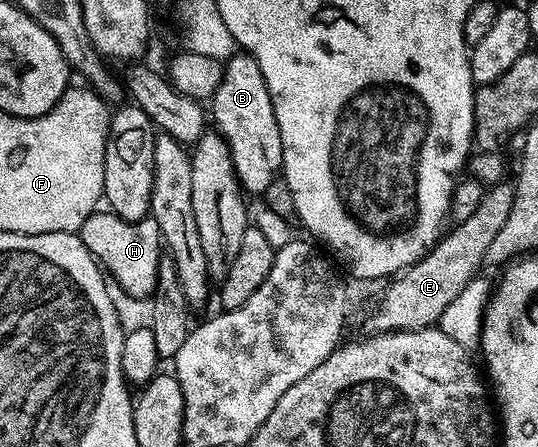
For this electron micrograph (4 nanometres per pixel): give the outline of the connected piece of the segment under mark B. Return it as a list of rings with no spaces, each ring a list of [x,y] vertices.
[[[239,50],[227,57],[223,66],[221,86],[217,86],[215,95],[209,101],[209,116],[225,143],[229,146],[229,154],[233,158],[235,173],[239,186],[244,193],[266,193],[267,187],[276,183],[283,167],[283,147],[281,146],[281,130],[277,126],[277,118],[273,110],[273,102],[269,94],[269,86],[265,86],[265,74],[261,74],[261,66],[246,52]]]

